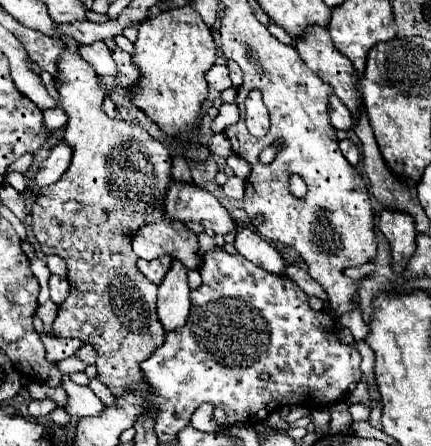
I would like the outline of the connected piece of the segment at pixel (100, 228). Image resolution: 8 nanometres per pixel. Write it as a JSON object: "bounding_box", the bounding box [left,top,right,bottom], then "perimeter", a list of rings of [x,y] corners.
{"bounding_box":[30,38,170,396],"perimeter":[[[72,38],[62,40],[66,42],[66,52],[58,60],[60,74],[54,78],[54,82],[60,94],[60,106],[68,114],[64,142],[72,148],[72,162],[56,184],[38,190],[30,210],[32,228],[44,254],[58,254],[66,260],[66,278],[72,286],[70,296],[60,304],[58,316],[52,324],[52,336],[76,336],[82,342],[94,344],[98,352],[98,380],[104,382],[114,396],[122,396],[126,388],[138,388],[138,392],[146,388],[146,384],[142,384],[142,372],[138,372],[138,364],[146,360],[158,346],[162,346],[166,336],[156,314],[158,286],[136,268],[138,256],[132,252],[128,234],[142,224],[164,220],[162,208],[170,182],[170,154],[168,148],[154,140],[144,128],[132,126],[124,120],[112,120],[100,110],[104,100],[104,94],[98,88],[100,78],[96,76],[94,68],[80,58],[78,44]]]}

